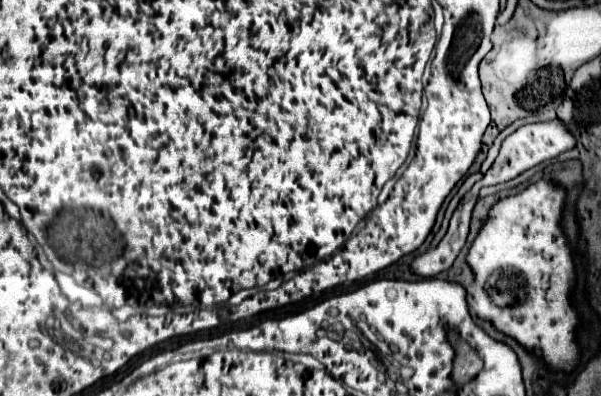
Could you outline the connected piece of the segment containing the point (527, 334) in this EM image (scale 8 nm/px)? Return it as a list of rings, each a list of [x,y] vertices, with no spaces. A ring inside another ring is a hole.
[[[537,181],[525,191],[501,199],[489,213],[475,243],[469,249],[467,261],[475,271],[475,303],[473,311],[489,319],[499,331],[517,339],[527,349],[539,349],[553,369],[571,371],[579,361],[575,341],[577,317],[569,303],[569,293],[575,283],[575,269],[571,251],[559,229],[565,191],[551,181]],[[501,269],[517,269],[525,275],[527,295],[513,307],[499,307],[493,303],[485,285],[487,279]]]

